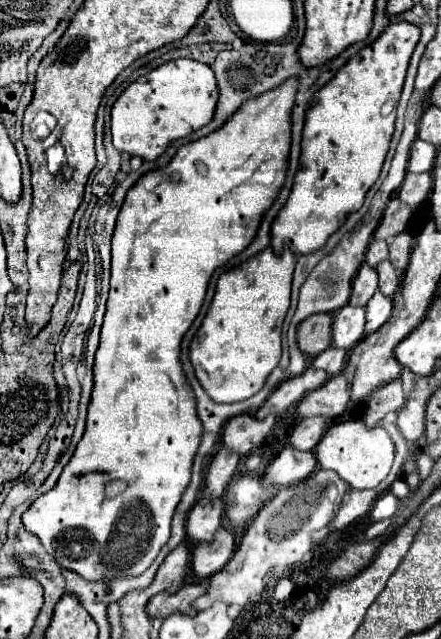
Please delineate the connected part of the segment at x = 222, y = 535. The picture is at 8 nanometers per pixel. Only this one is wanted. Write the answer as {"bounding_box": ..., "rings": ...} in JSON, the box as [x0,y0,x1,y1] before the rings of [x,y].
{"bounding_box":[192,528,234,580],"rings":[[[220,528],[210,544],[196,544],[192,550],[192,572],[198,580],[220,572],[234,554],[234,534]]]}

